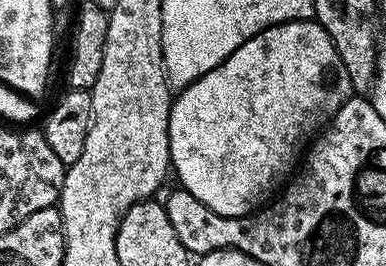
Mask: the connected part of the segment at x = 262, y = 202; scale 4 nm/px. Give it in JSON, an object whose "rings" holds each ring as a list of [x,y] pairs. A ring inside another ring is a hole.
{"rings":[[[297,19],[291,23],[281,23],[275,27],[264,29],[256,33],[240,49],[236,49],[216,69],[204,73],[196,81],[192,81],[186,87],[181,88],[173,96],[170,105],[170,120],[168,121],[168,145],[170,146],[170,166],[173,174],[178,174],[181,190],[192,193],[196,201],[204,201],[212,213],[220,213],[224,217],[240,217],[252,215],[255,211],[266,206],[281,192],[284,184],[295,174],[304,152],[309,148],[312,140],[318,132],[329,123],[330,118],[352,97],[352,88],[348,69],[344,61],[340,61],[340,53],[336,53],[336,45],[332,45],[332,37],[317,21]]]}

